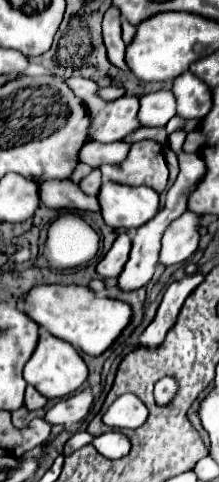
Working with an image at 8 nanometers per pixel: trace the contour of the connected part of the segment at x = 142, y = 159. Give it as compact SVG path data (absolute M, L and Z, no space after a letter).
M144 139L132 143L126 159L120 165L100 165L102 179L116 181L122 185L146 185L156 193L166 191L168 185L168 167L162 155L162 145Z

